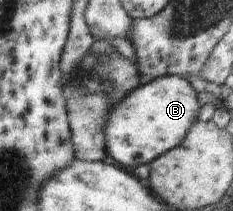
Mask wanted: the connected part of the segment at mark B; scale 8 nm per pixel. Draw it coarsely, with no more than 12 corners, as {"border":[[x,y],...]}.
{"border":[[183,76],[141,84],[110,112],[108,160],[135,169],[198,119]]}

